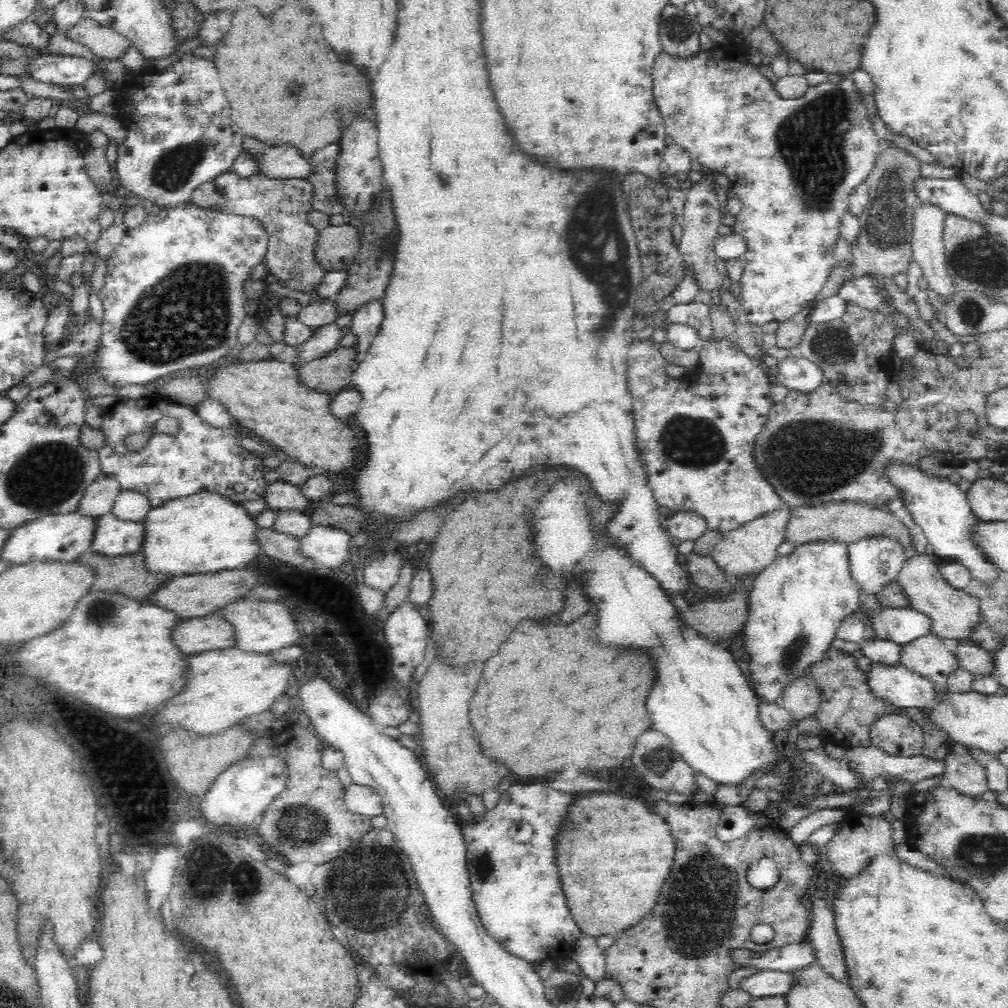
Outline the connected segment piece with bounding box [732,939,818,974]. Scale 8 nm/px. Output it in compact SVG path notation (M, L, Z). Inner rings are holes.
M806 939L797 944L772 948L772 950L764 952L758 958L740 948L740 950L732 952L732 959L734 959L736 965L757 968L758 971L770 970L795 974L802 970L802 968L814 964L818 957L816 957L814 947Z

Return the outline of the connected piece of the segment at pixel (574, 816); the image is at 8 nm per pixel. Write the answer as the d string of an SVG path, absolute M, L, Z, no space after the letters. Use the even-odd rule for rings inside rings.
M578 792L578 800L570 806L564 830L558 836L556 864L567 905L581 932L594 938L617 936L638 924L656 906L660 888L674 862L674 850L676 841L669 824L642 802L604 792Z

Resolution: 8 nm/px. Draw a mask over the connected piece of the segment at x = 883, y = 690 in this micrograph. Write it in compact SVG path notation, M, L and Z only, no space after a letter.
M872 663L867 679L878 698L900 708L928 710L940 694L931 680L902 664L884 666Z

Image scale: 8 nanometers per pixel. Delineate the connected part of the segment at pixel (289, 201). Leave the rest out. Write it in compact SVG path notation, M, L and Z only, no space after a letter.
M230 170L196 186L190 201L202 208L250 216L260 221L268 233L266 260L263 262L269 270L267 280L275 278L274 281L284 287L310 294L327 273L316 261L319 230L307 219L312 210L313 194L314 189L308 179L272 178L263 172L242 177Z

